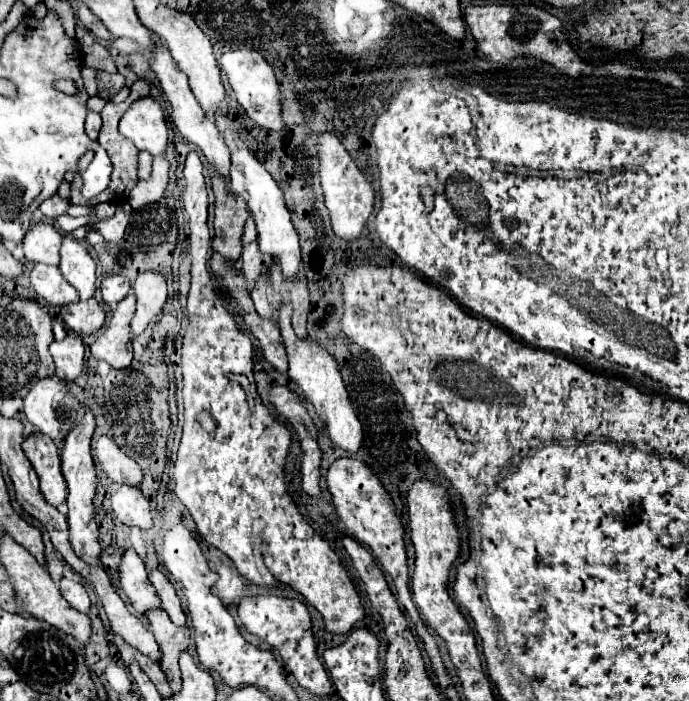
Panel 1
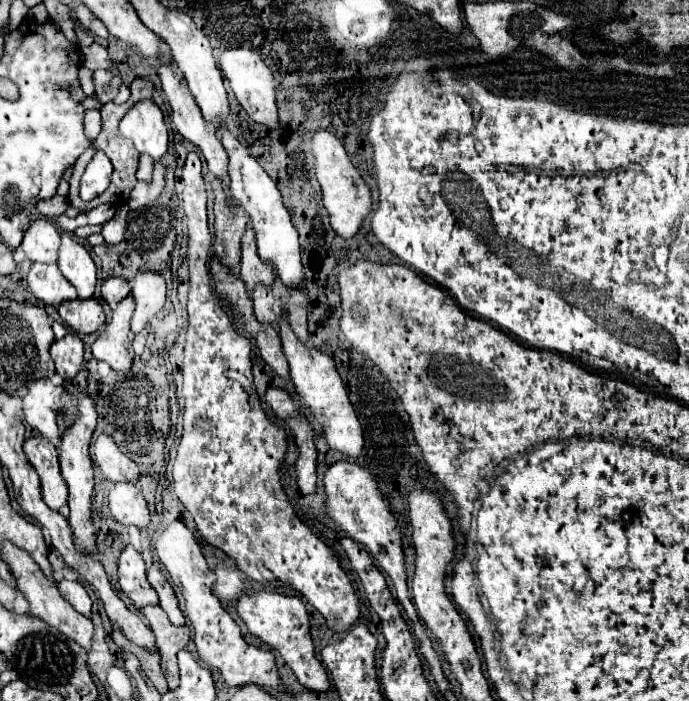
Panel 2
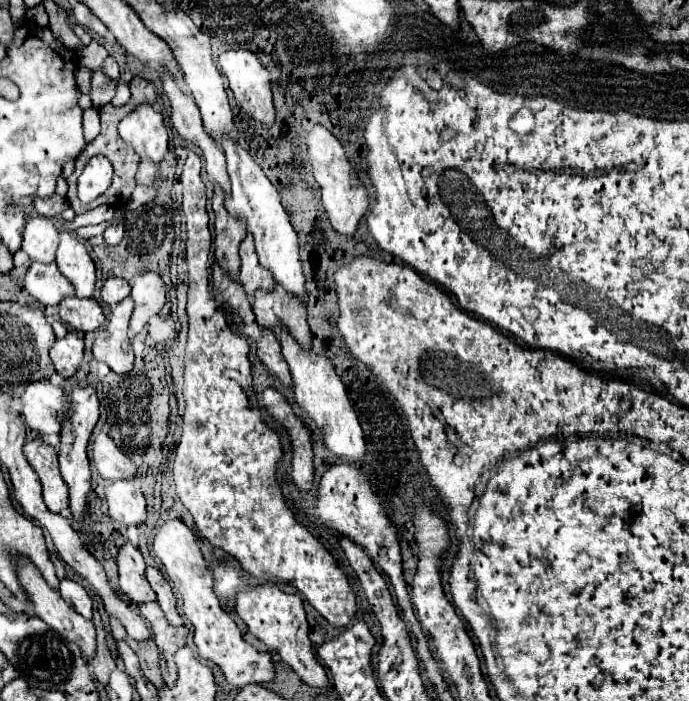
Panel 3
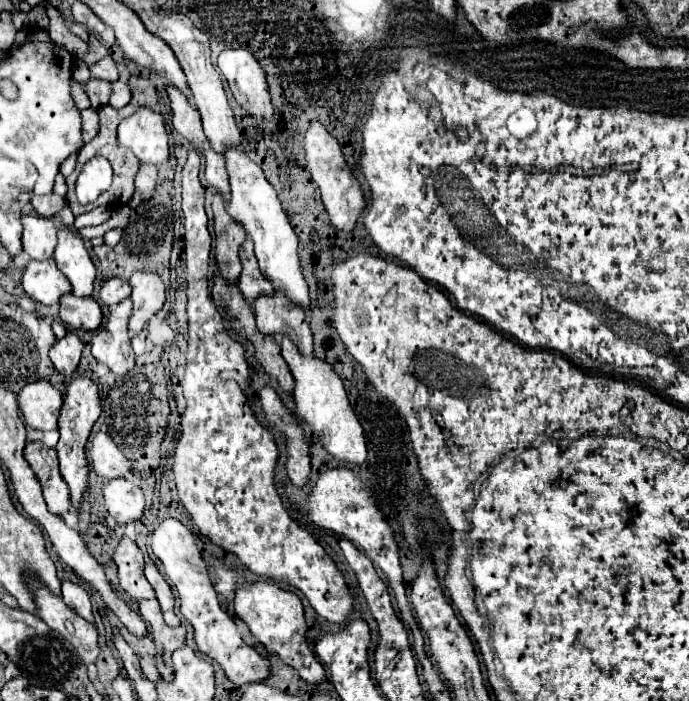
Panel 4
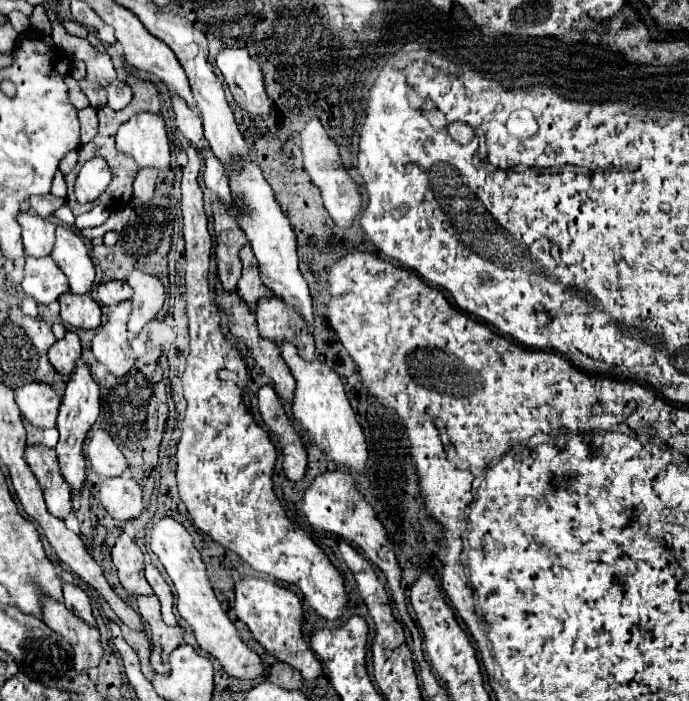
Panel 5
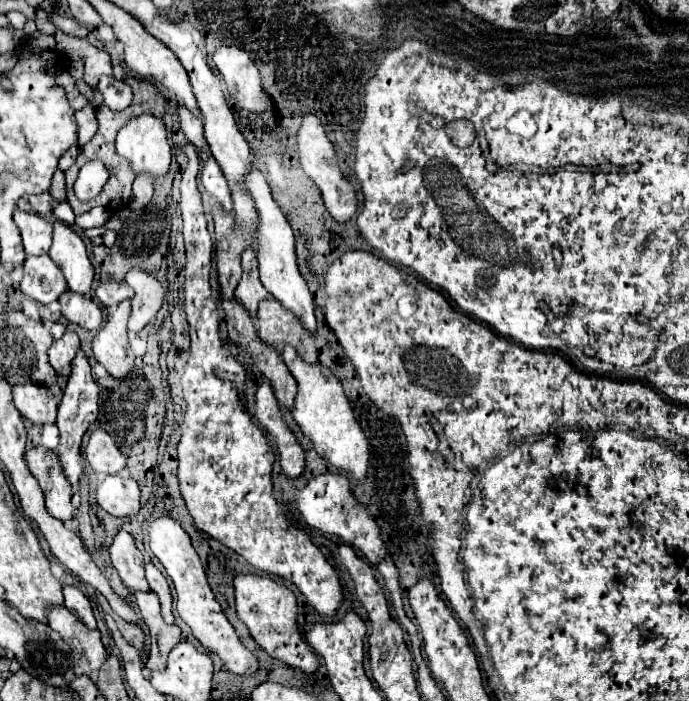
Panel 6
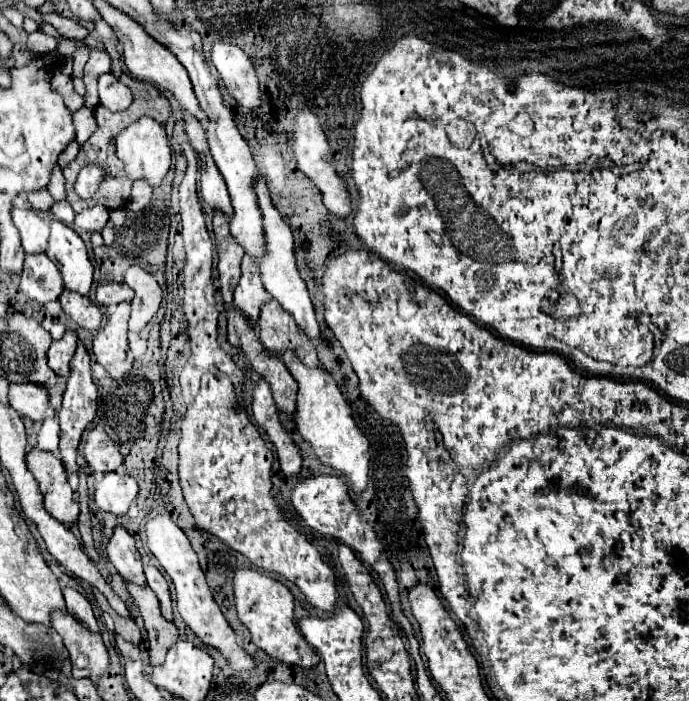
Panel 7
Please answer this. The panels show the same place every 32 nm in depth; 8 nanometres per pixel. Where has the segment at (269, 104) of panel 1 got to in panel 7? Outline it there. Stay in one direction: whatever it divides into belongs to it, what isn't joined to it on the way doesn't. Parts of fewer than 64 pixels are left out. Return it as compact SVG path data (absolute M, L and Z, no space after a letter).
M216 42L212 46L212 62L222 76L226 90L238 102L238 106L260 110L262 94L256 68L244 54L244 50L240 50L236 44Z

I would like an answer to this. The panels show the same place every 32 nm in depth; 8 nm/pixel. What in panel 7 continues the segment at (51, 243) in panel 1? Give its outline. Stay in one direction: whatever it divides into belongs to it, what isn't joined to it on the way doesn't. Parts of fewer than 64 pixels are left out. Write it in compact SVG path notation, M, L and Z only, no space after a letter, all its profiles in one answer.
M14 208L12 210L14 226L22 236L22 246L26 254L42 254L48 248L48 218L34 210Z

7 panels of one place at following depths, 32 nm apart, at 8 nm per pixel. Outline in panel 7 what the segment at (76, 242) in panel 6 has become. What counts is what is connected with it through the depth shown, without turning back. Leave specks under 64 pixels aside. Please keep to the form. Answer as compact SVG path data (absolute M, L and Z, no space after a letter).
M58 220L50 222L50 230L52 232L50 232L50 244L46 254L62 272L66 290L88 294L92 286L94 266L90 264L82 238L72 228L68 228Z

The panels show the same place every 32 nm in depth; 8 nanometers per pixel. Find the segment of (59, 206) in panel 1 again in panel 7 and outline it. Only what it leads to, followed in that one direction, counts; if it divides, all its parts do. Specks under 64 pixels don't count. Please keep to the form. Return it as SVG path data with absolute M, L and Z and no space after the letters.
M44 188L44 190L38 190L38 192L30 192L28 194L28 202L32 204L34 210L42 210L42 212L48 212L54 204L54 198L50 196L50 192Z

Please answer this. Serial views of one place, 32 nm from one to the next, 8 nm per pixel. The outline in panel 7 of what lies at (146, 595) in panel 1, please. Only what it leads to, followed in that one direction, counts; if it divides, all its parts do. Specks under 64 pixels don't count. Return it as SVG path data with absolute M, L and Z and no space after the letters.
M116 526L106 546L106 552L108 552L110 562L118 570L118 574L124 578L124 582L146 586L146 578L142 570L142 556L134 544L134 538L122 526Z

